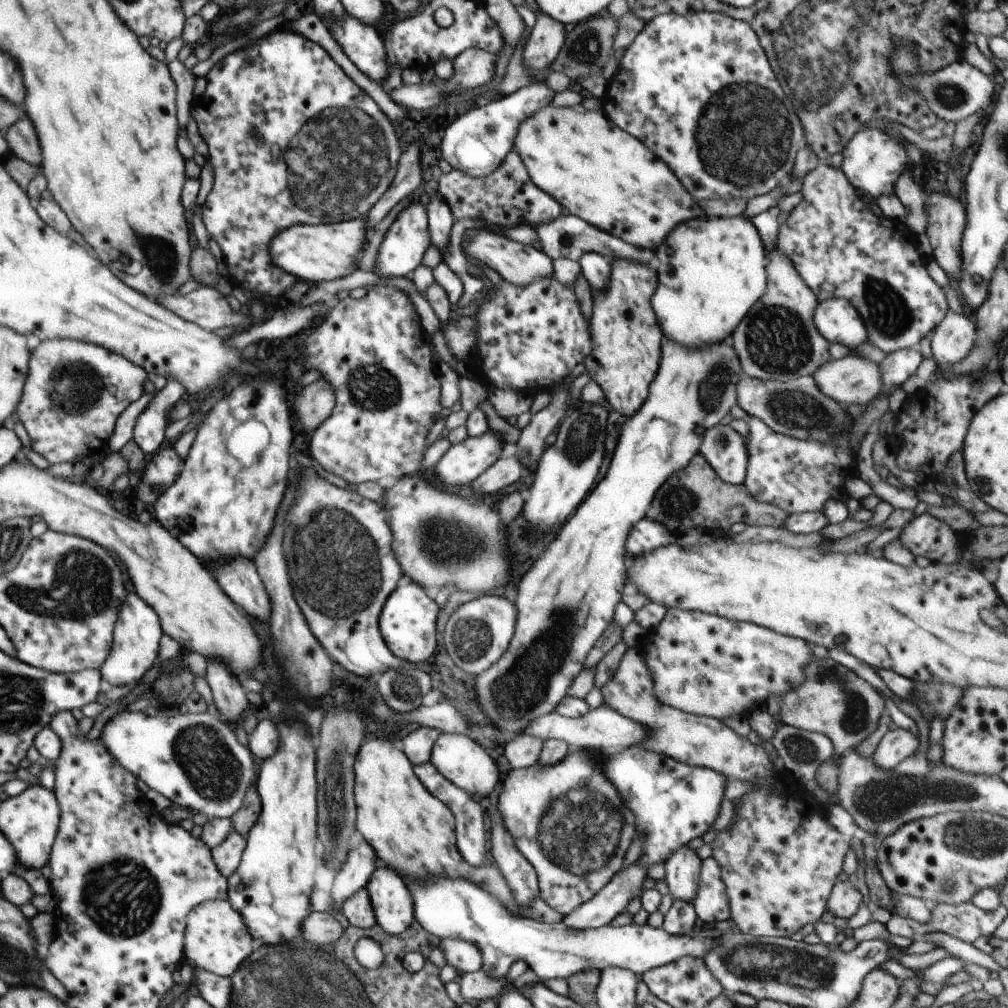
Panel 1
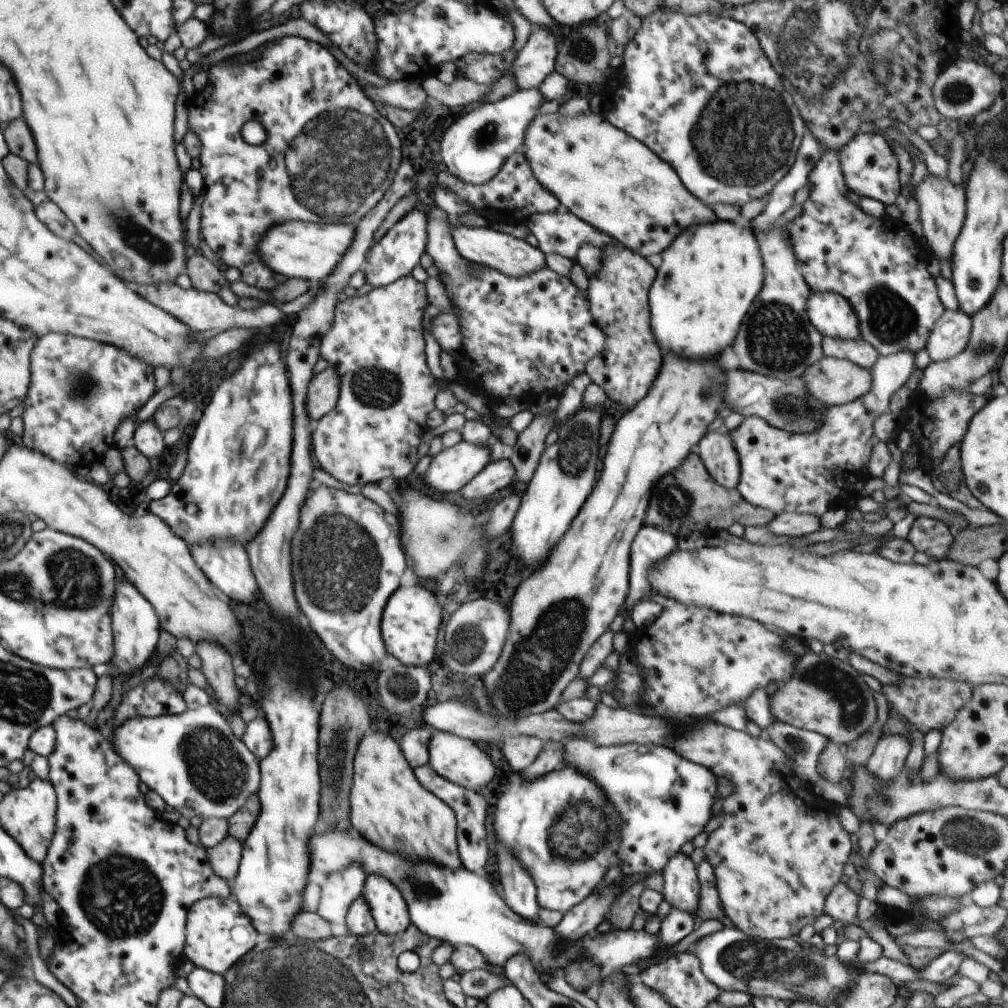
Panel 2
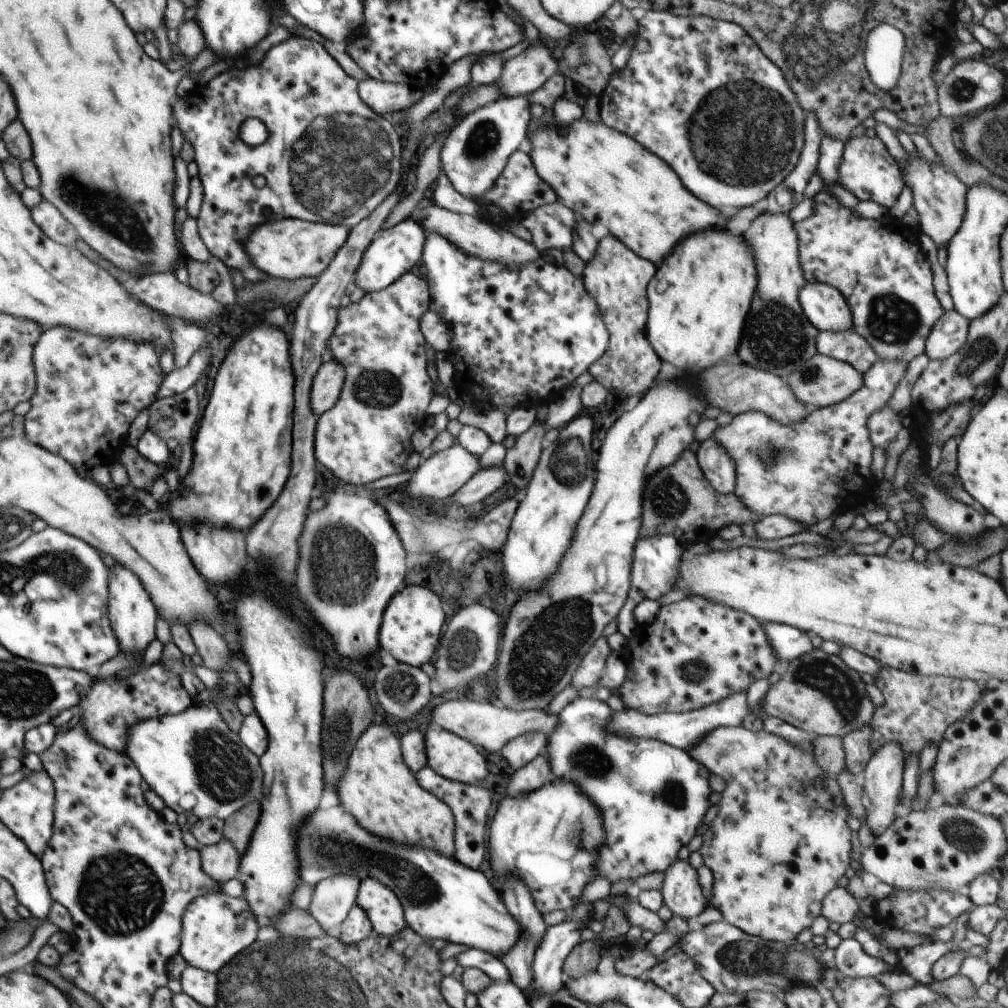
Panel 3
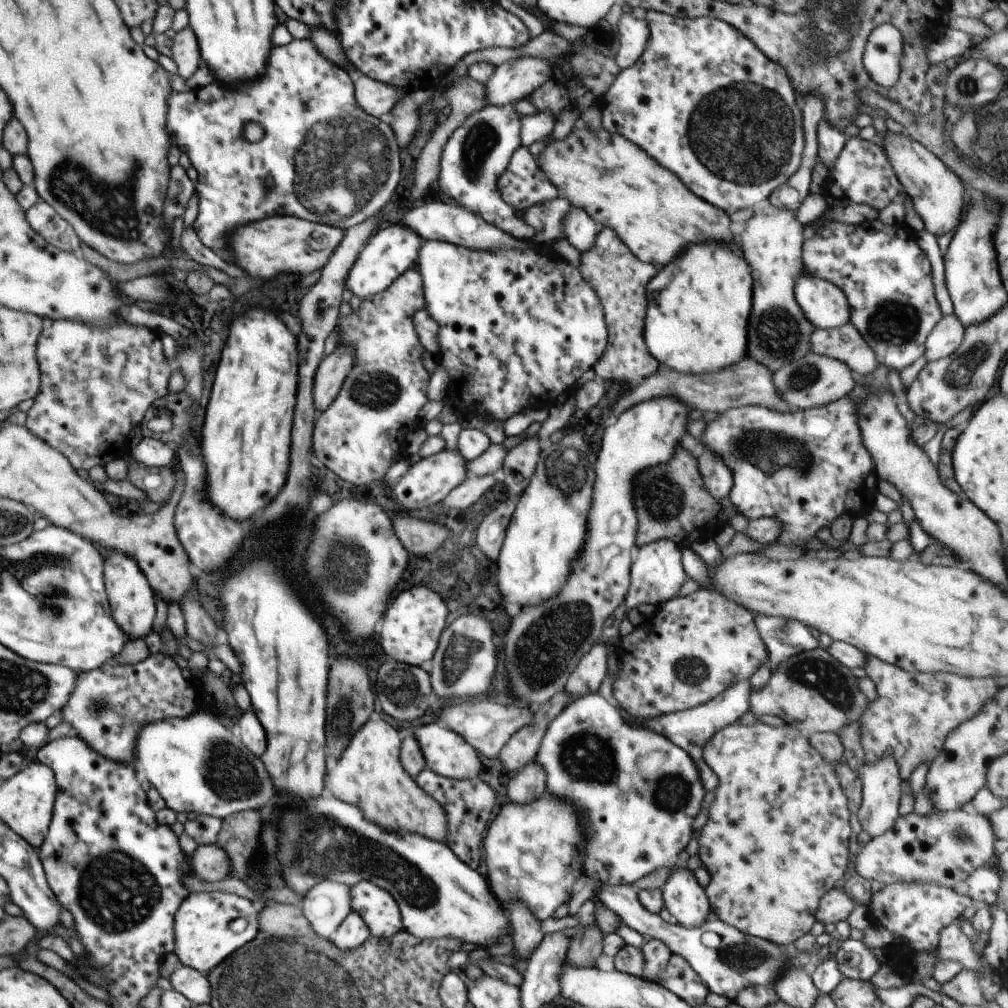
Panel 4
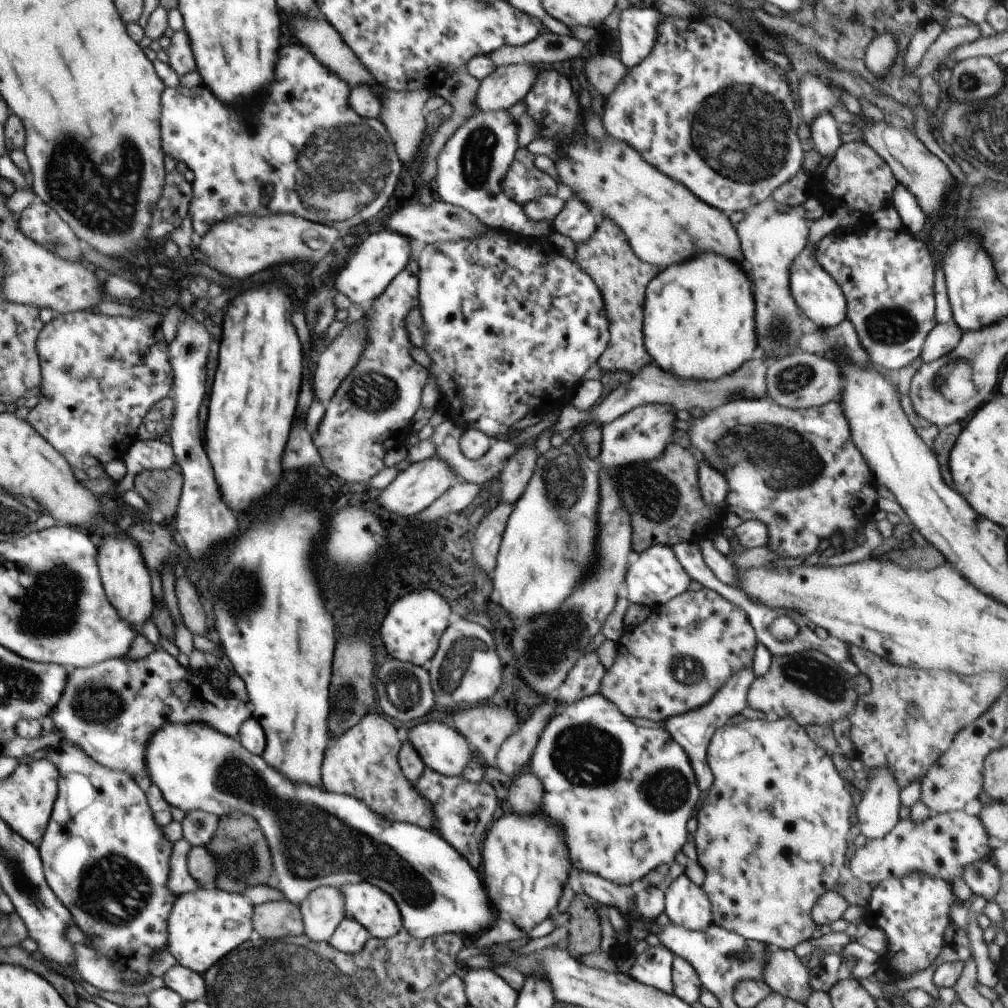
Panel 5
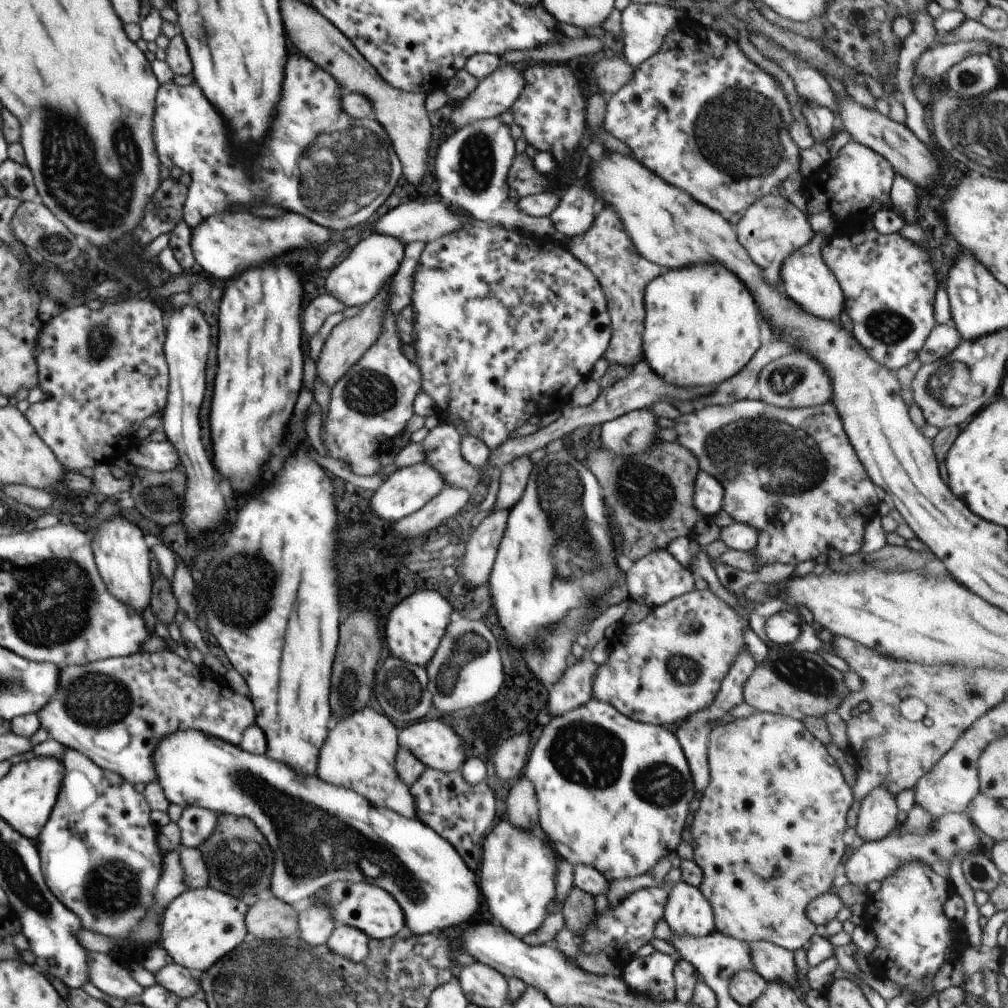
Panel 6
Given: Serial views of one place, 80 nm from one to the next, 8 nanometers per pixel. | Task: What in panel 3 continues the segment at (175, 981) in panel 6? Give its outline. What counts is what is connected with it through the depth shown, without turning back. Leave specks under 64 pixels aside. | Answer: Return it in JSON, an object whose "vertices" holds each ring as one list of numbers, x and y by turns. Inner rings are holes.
{"vertices":[[186,967,179,978,182,990,203,1007,216,1007,218,1000,218,977,196,967]]}

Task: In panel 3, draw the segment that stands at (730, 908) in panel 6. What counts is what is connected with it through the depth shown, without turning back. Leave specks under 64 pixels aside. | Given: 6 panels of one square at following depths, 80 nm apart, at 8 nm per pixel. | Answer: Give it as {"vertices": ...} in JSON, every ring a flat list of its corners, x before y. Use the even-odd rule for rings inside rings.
{"vertices":[[742,726,718,727,707,732,687,753,726,783,718,815,702,836,703,845,699,849,704,865,710,868,714,877,709,906,717,908,726,922,746,934,769,941,794,940,821,915,824,897,837,887,838,880,850,869,852,834,846,823,849,814,846,804,842,804,842,795,836,794,834,800,834,794,821,782,830,776,821,770,812,755,768,731,753,732],[794,776,804,776,802,780,806,786,790,784]]}

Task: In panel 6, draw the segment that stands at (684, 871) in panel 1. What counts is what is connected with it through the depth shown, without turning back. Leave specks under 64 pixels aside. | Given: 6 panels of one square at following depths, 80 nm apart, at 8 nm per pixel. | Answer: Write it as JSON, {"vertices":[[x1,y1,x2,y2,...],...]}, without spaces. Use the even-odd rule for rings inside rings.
{"vertices":[[681,880,668,891,663,918,672,932,698,937,716,929,712,907,699,887]]}

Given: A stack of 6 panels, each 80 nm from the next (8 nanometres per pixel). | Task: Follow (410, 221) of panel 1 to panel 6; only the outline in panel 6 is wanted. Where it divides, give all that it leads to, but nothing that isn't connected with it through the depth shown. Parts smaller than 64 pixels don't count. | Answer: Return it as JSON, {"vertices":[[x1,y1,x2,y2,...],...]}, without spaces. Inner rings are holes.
{"vertices":[[372,232,353,249,349,249,342,261,330,270,325,289,346,306,363,307,368,304,394,276,405,255,405,244,397,238]]}

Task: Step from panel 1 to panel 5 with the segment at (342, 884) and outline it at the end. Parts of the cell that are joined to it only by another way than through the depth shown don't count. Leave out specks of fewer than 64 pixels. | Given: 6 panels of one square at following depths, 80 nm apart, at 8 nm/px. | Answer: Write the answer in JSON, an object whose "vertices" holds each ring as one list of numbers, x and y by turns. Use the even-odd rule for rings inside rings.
{"vertices":[[319,886,298,904,303,916,304,934,310,940,328,943,345,917,344,895,339,888]]}

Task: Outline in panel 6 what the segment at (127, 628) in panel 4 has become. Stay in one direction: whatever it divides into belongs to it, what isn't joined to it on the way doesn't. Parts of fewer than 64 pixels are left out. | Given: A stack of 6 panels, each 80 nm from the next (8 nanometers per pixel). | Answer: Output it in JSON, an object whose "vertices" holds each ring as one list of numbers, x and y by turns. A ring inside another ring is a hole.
{"vertices":[[113,516,102,523,102,530,93,535,95,559,107,591,136,613,142,614,150,604,153,576,150,573,151,540,123,516]]}

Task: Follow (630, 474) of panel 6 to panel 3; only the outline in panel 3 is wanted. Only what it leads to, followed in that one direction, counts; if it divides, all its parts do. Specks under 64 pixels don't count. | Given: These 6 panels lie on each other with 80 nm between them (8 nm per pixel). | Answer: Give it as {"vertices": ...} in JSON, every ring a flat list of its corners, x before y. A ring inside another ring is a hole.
{"vertices":[[688,448,679,456,679,459,672,465,667,466,658,473,654,473,647,481,643,494,644,514,640,529,640,537,648,535,665,534,672,535,681,545,686,548,689,545,701,542,708,537,716,535,721,528,730,524,756,524,764,517,750,510,734,493,720,494,706,480,702,469,697,461,697,456,692,449]]}

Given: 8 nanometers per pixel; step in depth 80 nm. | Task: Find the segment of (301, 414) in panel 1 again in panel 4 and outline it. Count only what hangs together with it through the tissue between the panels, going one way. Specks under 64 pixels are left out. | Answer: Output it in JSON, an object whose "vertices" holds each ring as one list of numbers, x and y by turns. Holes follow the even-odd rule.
{"vertices":[[341,343,332,354,322,359,313,380,313,403,316,410,326,410,334,402,354,361,353,350]]}

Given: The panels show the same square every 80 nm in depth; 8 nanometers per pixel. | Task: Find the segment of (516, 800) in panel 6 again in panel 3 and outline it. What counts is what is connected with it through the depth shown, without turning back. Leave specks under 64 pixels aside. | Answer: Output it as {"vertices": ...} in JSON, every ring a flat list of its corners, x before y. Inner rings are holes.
{"vertices":[[544,750,532,762,529,762,525,767,519,768,512,775,507,794,516,796,532,792,554,778,549,754]]}

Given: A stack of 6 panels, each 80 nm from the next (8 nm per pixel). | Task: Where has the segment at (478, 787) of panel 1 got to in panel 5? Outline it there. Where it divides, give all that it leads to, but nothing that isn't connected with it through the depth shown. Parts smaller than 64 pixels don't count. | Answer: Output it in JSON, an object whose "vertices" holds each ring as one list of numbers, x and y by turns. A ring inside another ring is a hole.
{"vertices":[[431,721,413,726,408,739,424,764,447,777,460,777,474,758,466,739,454,728]]}

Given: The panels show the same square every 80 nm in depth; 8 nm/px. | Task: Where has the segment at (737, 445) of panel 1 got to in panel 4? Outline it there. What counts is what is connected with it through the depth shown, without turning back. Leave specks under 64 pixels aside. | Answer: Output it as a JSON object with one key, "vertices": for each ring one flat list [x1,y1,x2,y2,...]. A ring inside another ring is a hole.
{"vertices":[[704,446,697,465,706,490,717,499,727,499,733,488,733,472,726,463,712,449]]}

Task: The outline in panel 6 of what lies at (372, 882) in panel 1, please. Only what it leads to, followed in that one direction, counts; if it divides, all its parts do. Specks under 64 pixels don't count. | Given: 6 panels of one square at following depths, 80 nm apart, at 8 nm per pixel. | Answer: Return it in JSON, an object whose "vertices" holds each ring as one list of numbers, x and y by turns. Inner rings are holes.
{"vertices":[[336,881,321,890,314,899,324,899,333,912,337,924,355,926,365,932,370,939,387,939,398,934,405,925,405,916,398,901,383,888,374,883]]}

